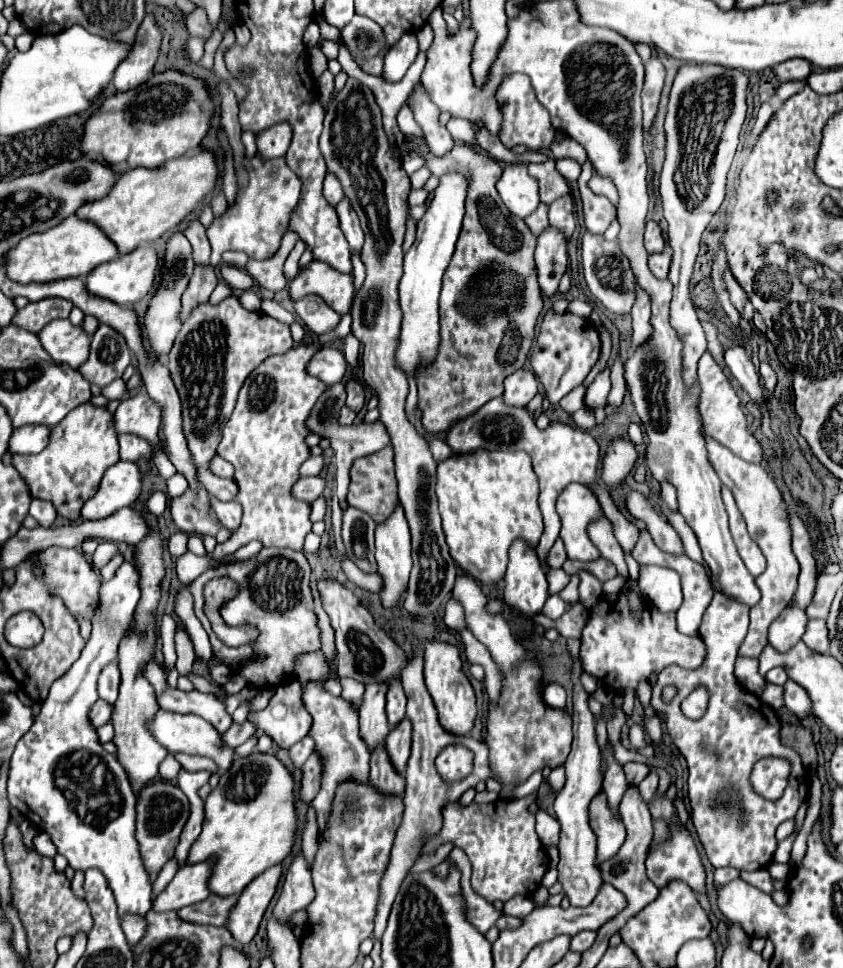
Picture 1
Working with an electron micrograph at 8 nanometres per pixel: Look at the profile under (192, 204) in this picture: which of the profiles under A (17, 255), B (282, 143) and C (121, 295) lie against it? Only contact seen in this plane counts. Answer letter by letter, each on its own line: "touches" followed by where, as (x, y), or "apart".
A: touches (101, 229)
B: apart
C: touches (135, 248)

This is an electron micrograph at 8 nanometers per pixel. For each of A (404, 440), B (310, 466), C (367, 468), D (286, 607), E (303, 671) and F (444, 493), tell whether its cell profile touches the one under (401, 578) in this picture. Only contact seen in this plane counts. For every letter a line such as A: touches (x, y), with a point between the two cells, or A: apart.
A: touches (411, 547)
B: apart
C: touches (388, 515)
D: apart
E: apart
F: apart

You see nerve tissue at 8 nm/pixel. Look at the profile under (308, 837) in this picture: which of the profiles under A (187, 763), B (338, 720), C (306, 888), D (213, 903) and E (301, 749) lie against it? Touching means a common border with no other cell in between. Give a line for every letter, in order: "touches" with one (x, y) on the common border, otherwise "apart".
A: apart
B: touches (316, 817)
C: touches (305, 858)
D: apart
E: apart

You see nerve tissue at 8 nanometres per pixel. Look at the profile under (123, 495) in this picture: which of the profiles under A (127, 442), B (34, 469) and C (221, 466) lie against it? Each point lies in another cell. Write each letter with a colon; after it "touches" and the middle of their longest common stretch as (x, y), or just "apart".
A: touches (127, 461)
B: touches (97, 488)
C: apart

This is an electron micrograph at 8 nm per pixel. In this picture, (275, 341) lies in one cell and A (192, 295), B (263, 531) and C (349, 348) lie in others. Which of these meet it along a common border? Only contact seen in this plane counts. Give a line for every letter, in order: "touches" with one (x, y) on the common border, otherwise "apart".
A: touches (193, 308)
B: touches (240, 389)
C: apart

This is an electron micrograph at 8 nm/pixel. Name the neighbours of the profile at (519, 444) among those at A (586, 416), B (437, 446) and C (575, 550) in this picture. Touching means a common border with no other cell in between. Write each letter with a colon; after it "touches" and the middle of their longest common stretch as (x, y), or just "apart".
A: touches (579, 427)
B: touches (449, 446)
C: touches (556, 504)

